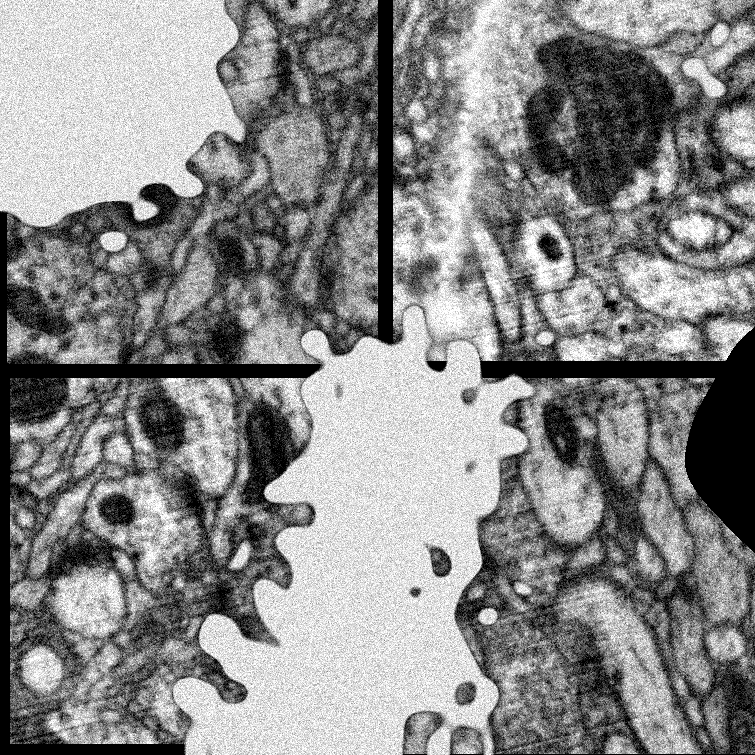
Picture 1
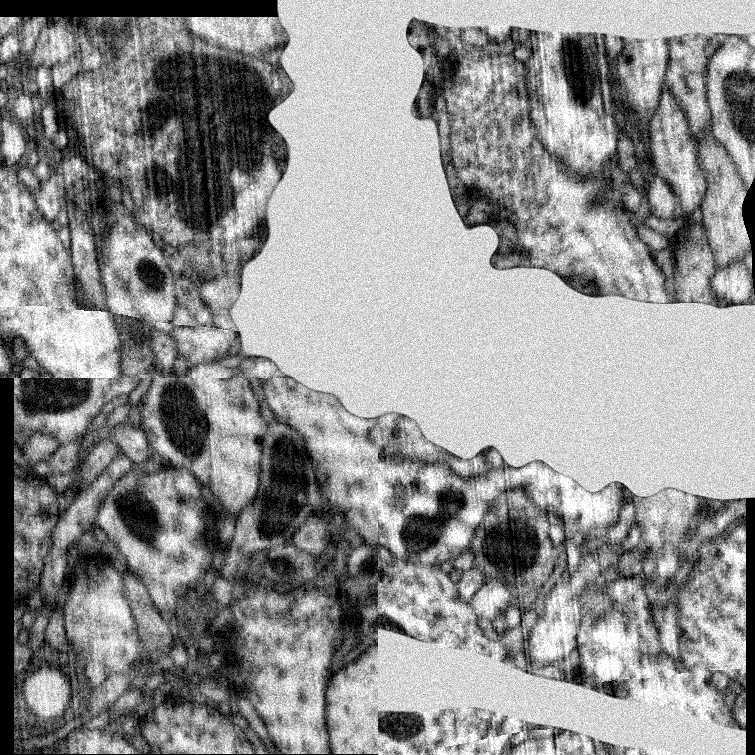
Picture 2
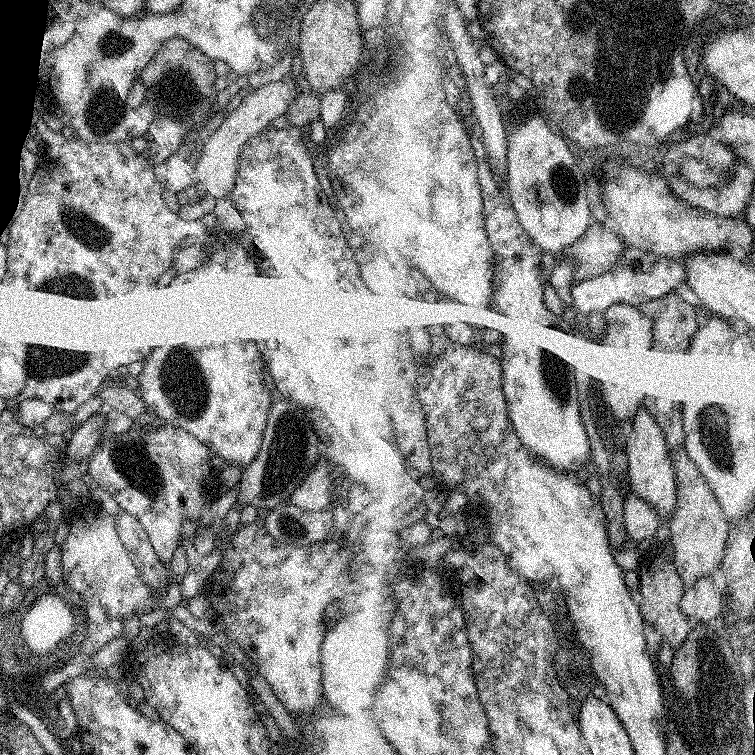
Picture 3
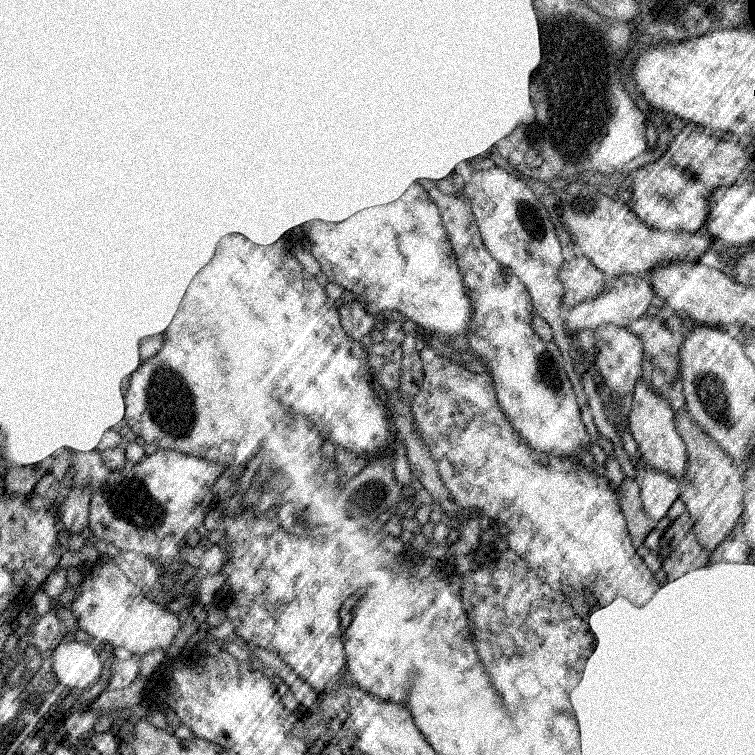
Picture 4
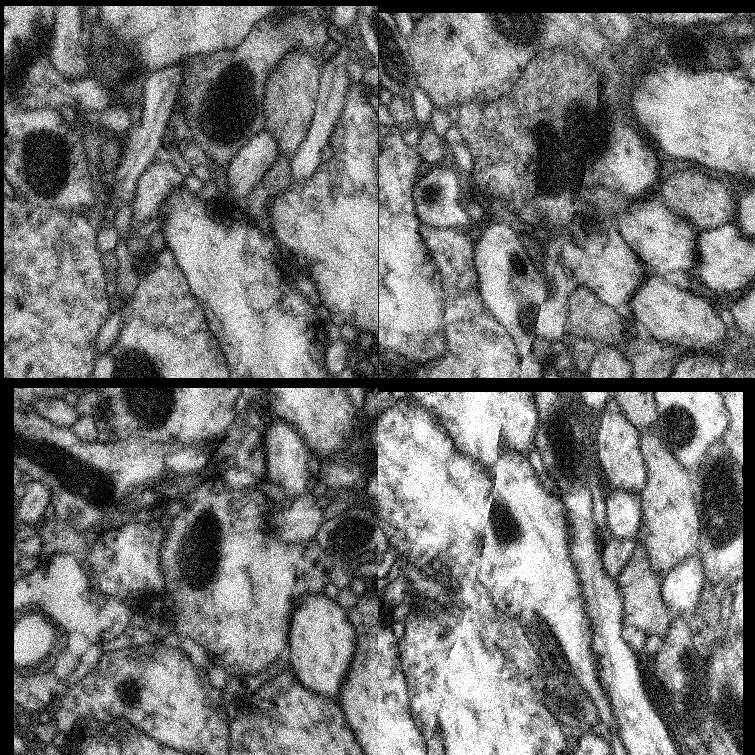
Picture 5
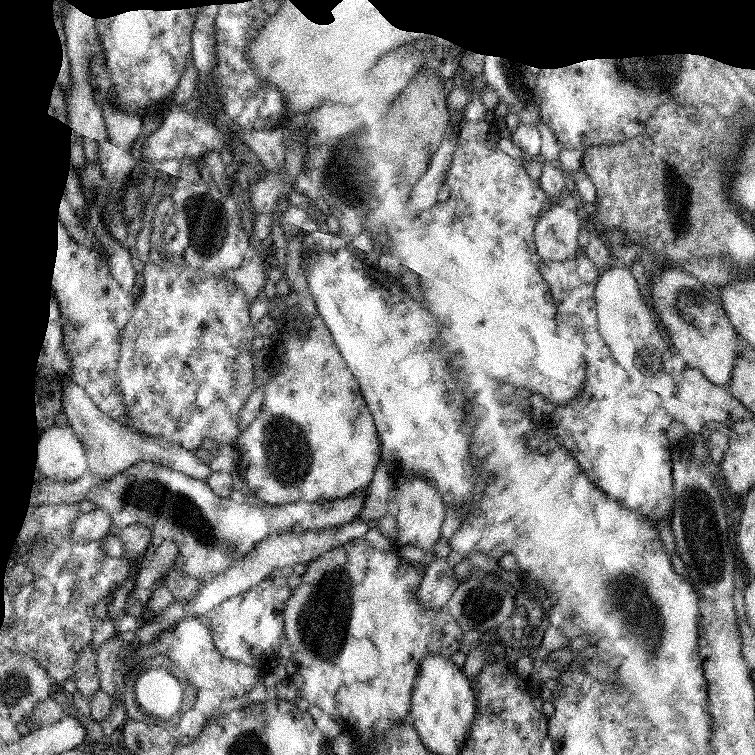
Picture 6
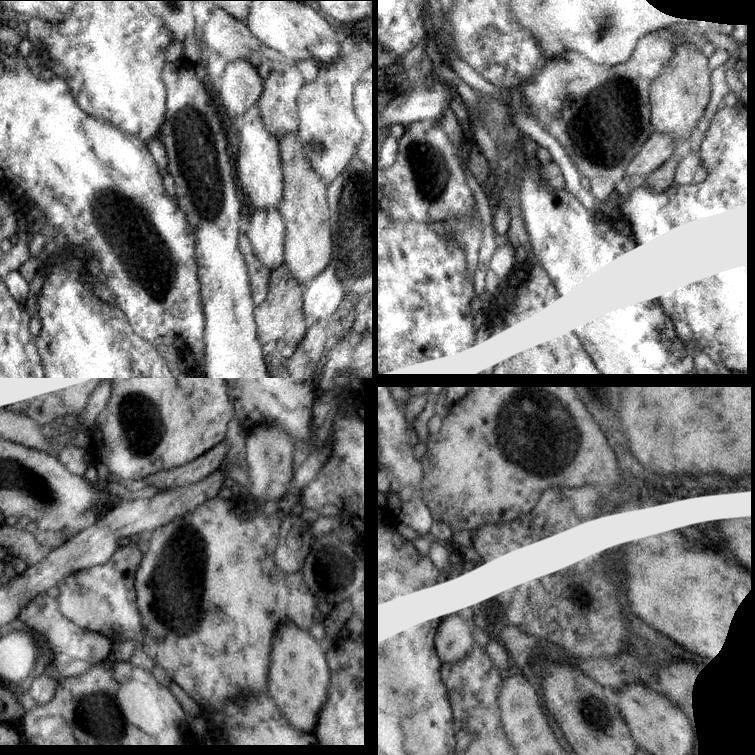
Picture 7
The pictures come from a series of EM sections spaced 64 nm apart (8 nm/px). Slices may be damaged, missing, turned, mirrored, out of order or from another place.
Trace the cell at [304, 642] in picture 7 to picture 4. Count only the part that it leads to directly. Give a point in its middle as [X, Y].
[381, 644]

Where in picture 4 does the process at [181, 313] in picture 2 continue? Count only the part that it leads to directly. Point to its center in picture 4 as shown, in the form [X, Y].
[581, 282]

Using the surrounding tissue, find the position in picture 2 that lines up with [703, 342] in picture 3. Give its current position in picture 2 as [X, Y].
[720, 54]

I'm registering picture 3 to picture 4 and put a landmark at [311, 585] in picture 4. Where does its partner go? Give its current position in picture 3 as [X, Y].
[292, 591]

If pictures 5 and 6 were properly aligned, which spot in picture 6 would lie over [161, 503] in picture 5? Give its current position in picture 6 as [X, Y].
[294, 566]

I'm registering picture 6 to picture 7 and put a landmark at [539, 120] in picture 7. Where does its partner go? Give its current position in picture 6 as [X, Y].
[289, 162]

